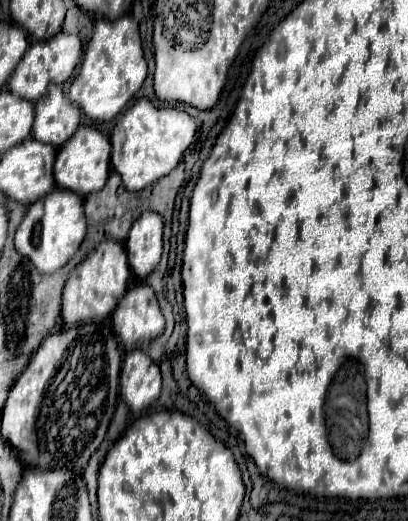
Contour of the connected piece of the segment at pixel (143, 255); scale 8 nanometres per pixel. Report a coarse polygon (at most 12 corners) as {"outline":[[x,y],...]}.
{"outline":[[145,211],[125,241],[129,265],[145,279],[163,251],[163,219]]}

